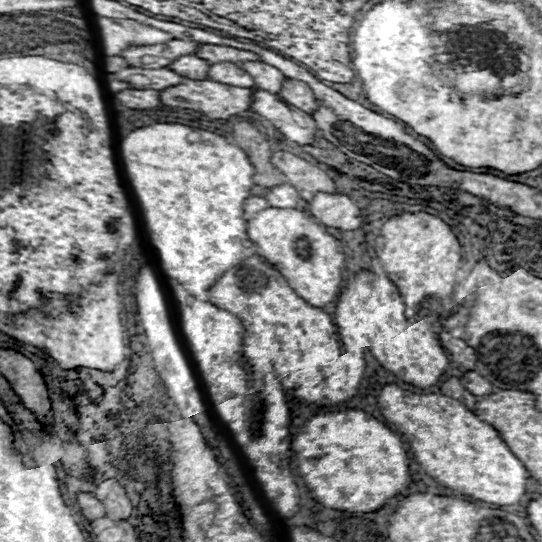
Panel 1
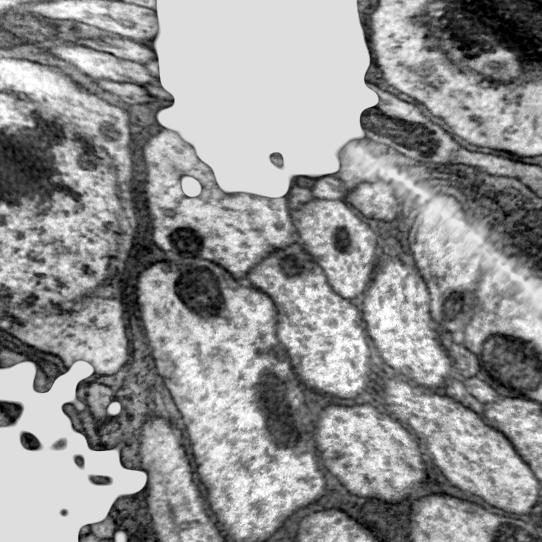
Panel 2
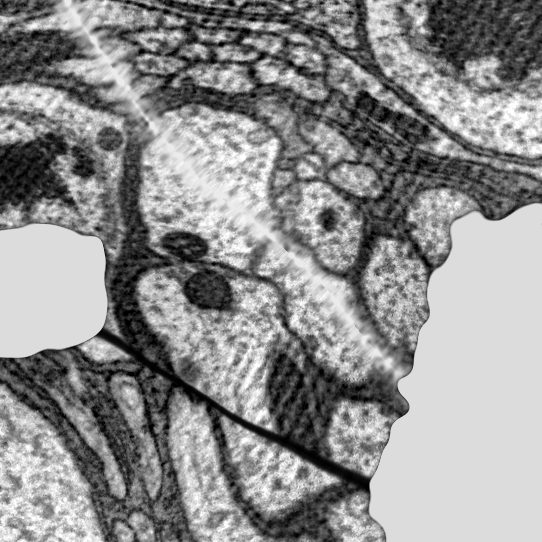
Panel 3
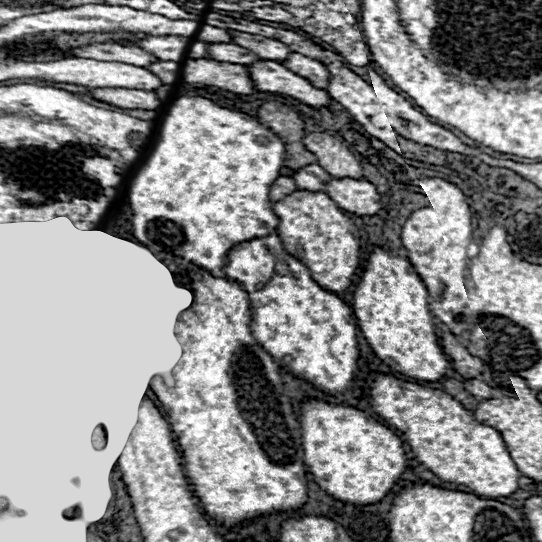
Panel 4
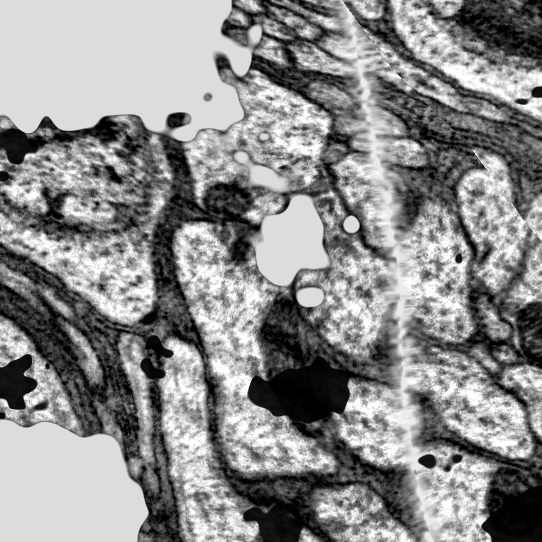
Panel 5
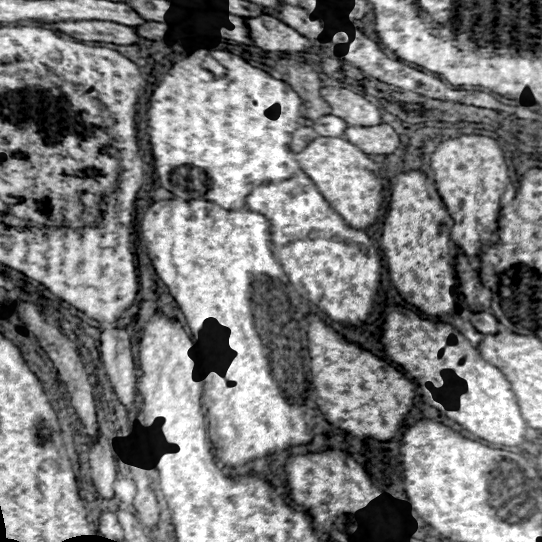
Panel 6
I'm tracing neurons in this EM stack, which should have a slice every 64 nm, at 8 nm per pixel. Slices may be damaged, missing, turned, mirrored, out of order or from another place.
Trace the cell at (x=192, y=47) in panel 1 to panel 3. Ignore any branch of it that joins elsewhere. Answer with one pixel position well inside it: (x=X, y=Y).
(x=159, y=41)

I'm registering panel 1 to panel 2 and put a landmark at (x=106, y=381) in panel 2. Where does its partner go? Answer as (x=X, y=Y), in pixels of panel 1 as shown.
(x=101, y=374)

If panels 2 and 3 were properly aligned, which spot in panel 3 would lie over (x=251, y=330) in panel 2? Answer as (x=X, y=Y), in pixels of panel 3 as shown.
(x=262, y=323)

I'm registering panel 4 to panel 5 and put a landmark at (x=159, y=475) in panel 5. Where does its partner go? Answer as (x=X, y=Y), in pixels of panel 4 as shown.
(x=123, y=521)

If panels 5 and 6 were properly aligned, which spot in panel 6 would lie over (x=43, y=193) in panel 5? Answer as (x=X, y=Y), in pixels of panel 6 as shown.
(x=32, y=206)

